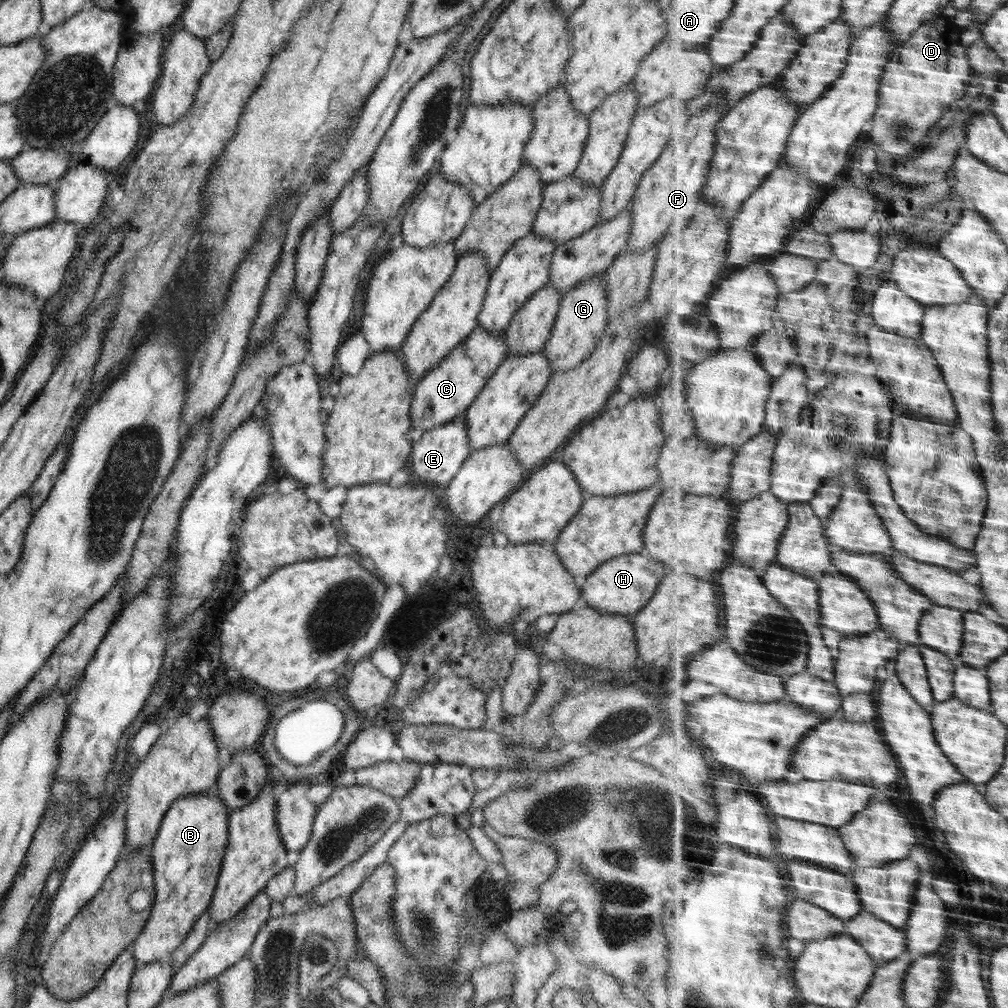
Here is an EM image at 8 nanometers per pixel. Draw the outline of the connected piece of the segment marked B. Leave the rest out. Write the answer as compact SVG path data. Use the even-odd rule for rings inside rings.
M213 791L178 798L170 805L150 854L155 886L151 913L130 946L140 965L171 960L171 952L182 944L196 919L209 907L228 842L230 813Z

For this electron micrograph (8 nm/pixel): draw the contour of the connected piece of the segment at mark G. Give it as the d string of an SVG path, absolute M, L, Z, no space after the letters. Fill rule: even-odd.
M599 274L599 276L591 276L579 282L561 298L554 326L552 326L552 334L543 346L543 353L549 360L549 368L554 373L578 366L590 356L600 339L603 338L609 324L605 294L603 274Z

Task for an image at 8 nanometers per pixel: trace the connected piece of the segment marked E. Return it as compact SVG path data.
M461 415L446 424L424 431L420 440L412 445L406 465L413 474L413 481L424 485L436 485L443 489L460 470L471 450L469 438L467 438L465 415Z

